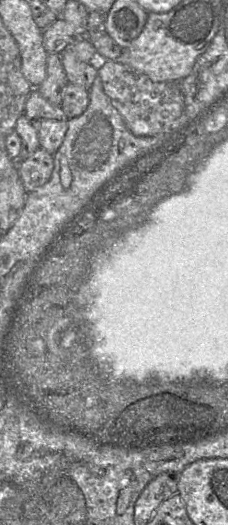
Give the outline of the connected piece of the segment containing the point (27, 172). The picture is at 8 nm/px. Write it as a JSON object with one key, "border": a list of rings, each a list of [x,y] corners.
{"border":[[[39,147],[30,157],[18,163],[19,176],[27,193],[43,186],[50,179],[53,156]]]}

